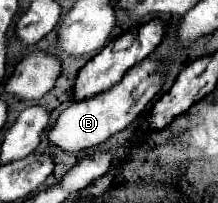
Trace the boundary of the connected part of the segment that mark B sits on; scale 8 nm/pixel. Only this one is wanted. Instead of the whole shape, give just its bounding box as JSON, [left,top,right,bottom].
[48,59,160,153]

